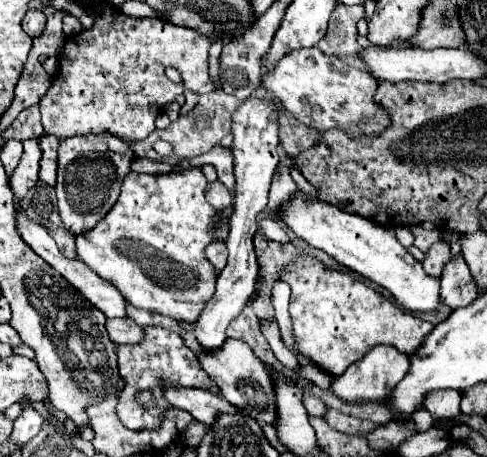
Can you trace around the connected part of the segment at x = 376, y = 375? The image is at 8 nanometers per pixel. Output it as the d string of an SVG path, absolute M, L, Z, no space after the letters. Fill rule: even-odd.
M380 344L368 352L358 364L350 364L342 376L332 378L330 390L346 404L364 404L364 402L386 402L396 390L398 382L410 372L410 360L406 354L400 354L396 348Z

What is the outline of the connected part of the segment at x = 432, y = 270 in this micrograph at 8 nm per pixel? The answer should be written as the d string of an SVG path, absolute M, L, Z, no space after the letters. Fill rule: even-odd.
M440 240L440 242L436 242L436 244L430 246L430 250L426 252L426 258L424 258L422 266L424 266L426 274L438 278L440 272L442 272L442 268L446 266L446 262L448 262L450 258L452 258L452 256L450 256L450 244L444 242L444 240Z

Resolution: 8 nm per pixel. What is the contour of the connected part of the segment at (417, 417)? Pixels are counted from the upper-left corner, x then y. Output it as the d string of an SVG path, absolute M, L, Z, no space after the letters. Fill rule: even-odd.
M420 408L420 410L416 410L416 412L412 412L412 422L416 424L416 428L418 428L418 432L424 432L424 430L428 430L428 428L432 428L432 416L424 410L424 408Z

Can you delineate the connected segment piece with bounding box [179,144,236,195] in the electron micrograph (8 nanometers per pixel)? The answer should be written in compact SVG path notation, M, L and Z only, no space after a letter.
M218 144L206 154L198 156L190 162L181 162L179 167L186 170L191 167L201 167L203 164L212 165L218 172L218 180L224 184L231 195L235 194L234 156L230 149Z

